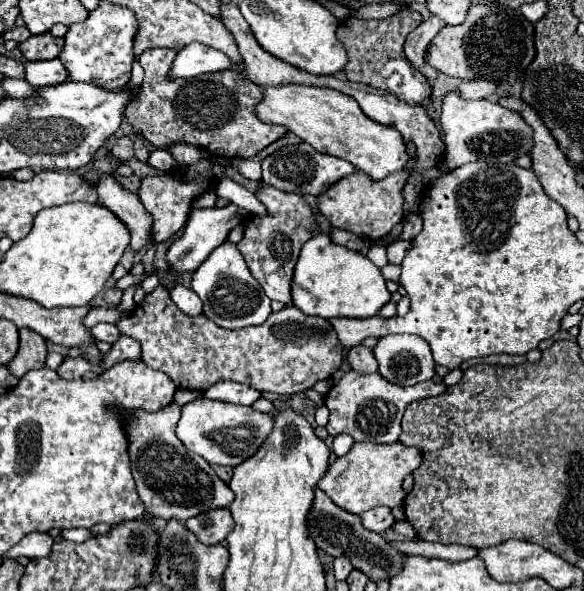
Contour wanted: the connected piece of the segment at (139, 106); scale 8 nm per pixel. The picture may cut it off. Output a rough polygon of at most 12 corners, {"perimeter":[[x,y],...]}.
{"perimeter":[[148,49],[124,115],[158,149],[250,159],[286,129],[238,69],[172,79]]}

